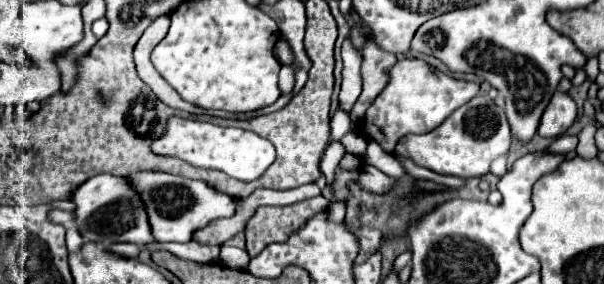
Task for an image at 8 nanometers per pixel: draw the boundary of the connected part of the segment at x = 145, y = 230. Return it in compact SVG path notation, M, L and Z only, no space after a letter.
M99 174L87 180L85 184L77 186L71 194L71 202L75 202L75 226L79 234L87 242L95 242L101 246L109 246L115 242L135 242L139 246L153 242L149 224L147 224L147 214L143 212L143 202L127 180L123 176L111 176L111 174Z

